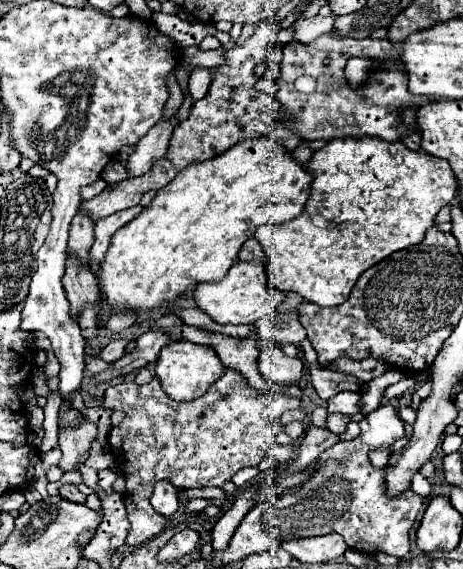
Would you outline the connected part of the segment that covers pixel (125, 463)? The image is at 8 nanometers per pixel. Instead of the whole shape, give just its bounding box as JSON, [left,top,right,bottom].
[104,370,300,548]

